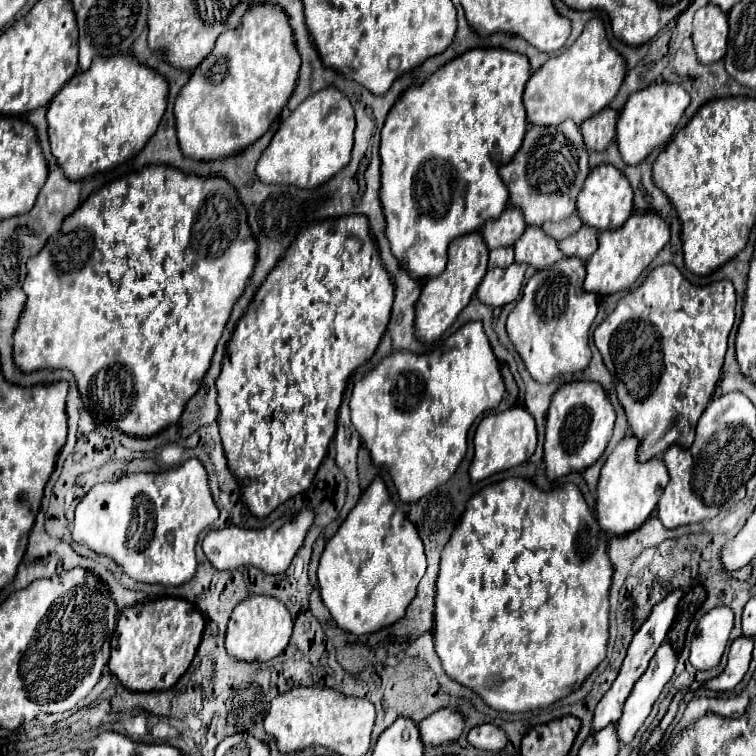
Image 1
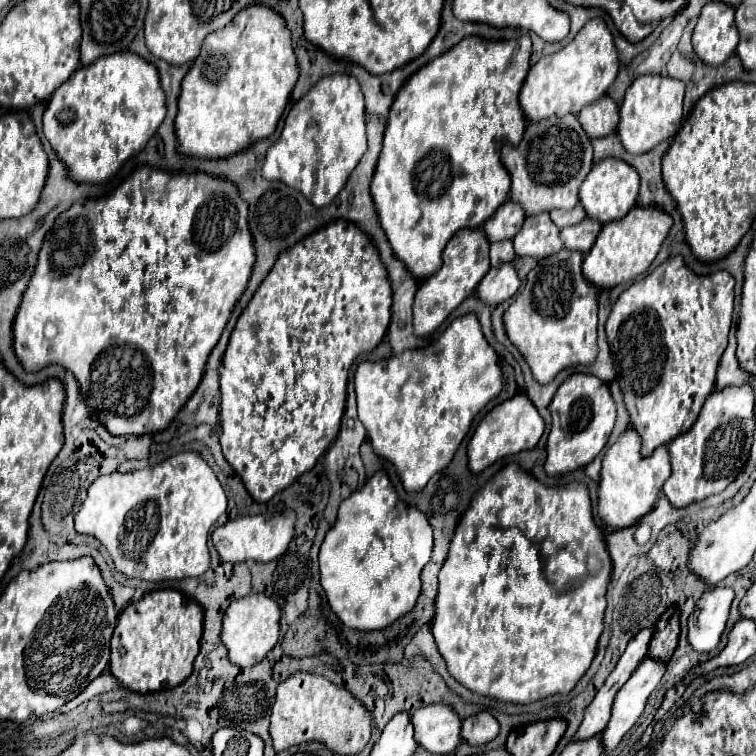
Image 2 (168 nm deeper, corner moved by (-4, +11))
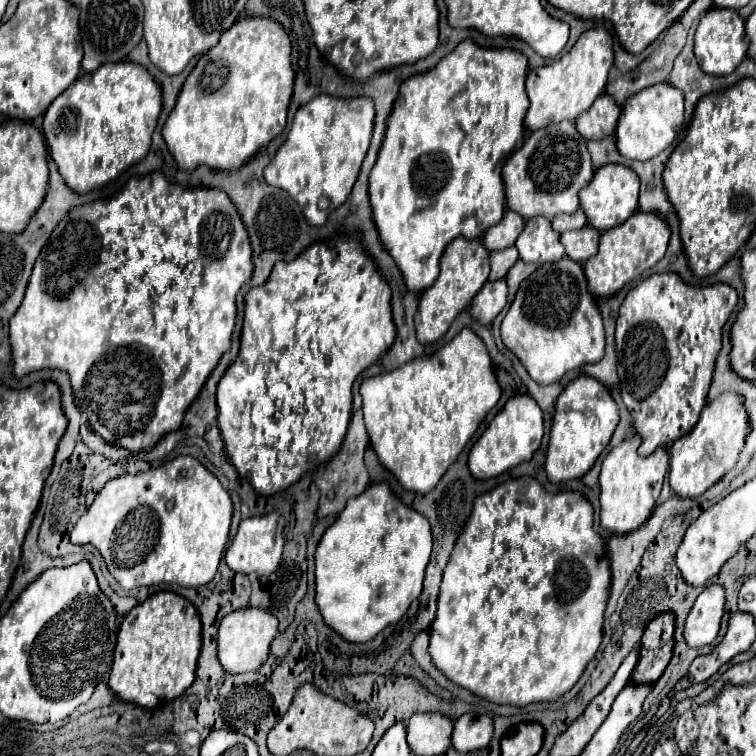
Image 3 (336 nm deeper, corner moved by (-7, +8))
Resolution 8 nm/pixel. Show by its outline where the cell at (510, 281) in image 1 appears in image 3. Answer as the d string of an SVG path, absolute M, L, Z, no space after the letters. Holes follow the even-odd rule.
M496 280L496 282L486 282L484 288L472 298L470 304L470 314L484 326L492 324L492 320L500 314L500 310L508 302L508 284L506 280Z

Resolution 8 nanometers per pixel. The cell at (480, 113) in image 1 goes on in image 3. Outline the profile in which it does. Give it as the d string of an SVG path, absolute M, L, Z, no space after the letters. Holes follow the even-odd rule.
M464 40L454 48L452 54L448 54L444 60L440 60L440 64L436 64L436 68L432 68L424 74L416 74L402 84L400 94L394 102L394 110L388 118L388 128L386 128L386 136L384 136L378 160L370 174L370 204L372 204L372 216L374 216L374 224L378 228L380 240L384 244L384 248L390 252L390 256L396 260L408 290L422 292L434 284L434 280L438 276L440 256L442 256L446 244L450 244L454 238L458 238L458 236L464 236L468 240L480 238L490 226L500 222L500 218L504 214L504 206L506 206L504 182L502 182L500 170L502 170L504 160L520 146L520 142L524 142L524 116L528 110L528 98L526 98L526 88L524 88L526 74L528 74L528 58L522 52L512 50L512 48L482 48L482 46L474 44L472 40Z

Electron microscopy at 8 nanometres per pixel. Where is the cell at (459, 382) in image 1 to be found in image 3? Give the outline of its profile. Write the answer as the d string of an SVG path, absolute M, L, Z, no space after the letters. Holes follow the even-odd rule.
M464 328L444 348L432 356L416 358L392 372L384 372L362 380L360 394L364 400L364 422L370 434L370 444L378 460L398 478L404 490L428 494L448 470L448 466L464 450L480 422L500 400L500 386L494 374L492 358L484 342L470 330Z

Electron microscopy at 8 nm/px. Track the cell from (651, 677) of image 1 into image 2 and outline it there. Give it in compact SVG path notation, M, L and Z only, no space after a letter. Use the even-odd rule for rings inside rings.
M643 659L641 665L635 669L635 673L629 677L629 681L619 689L615 701L611 719L601 733L601 743L605 753L611 753L621 737L635 725L635 721L641 717L645 703L653 689L659 685L661 677L665 673L665 663L657 659Z

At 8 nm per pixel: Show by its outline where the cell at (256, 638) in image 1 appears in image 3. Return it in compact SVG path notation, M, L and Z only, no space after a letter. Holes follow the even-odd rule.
M240 608L238 612L232 612L222 618L220 630L218 630L218 660L230 674L240 672L254 672L258 670L270 652L270 642L278 634L278 618L262 608Z

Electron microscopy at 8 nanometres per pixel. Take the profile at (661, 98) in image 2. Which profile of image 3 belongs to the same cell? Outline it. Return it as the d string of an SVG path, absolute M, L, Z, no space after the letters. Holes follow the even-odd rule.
M654 84L632 94L622 106L622 116L616 128L616 144L624 158L650 160L668 148L684 122L684 92L672 84Z

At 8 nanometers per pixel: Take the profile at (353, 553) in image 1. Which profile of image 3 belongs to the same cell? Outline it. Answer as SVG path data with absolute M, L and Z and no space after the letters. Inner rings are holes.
M386 482L370 484L360 496L348 500L338 520L324 532L316 550L316 604L324 622L350 642L368 642L386 626L396 624L408 606L420 596L424 570L432 554L428 520L404 506Z

